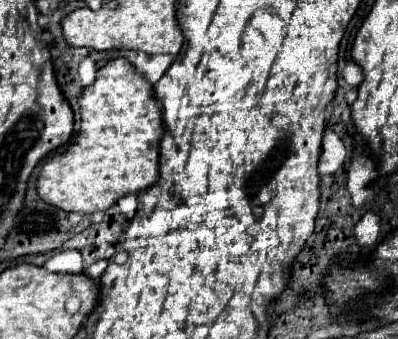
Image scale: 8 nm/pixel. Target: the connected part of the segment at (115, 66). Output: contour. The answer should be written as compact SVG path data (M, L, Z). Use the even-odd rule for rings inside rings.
M127 58L109 60L97 70L91 86L79 96L81 128L65 152L53 154L37 178L43 202L65 210L93 214L111 208L121 196L139 194L159 176L159 142L163 134L161 110L153 100L151 84L135 72Z

